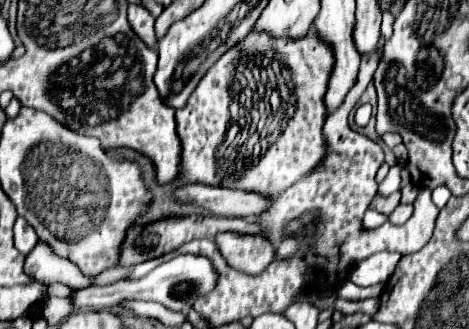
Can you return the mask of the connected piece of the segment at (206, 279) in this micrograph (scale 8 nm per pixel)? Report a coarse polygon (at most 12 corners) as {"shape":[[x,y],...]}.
{"shape":[[177,255],[139,281],[85,287],[75,311],[121,299],[157,301],[187,311],[215,289],[205,255]]}

